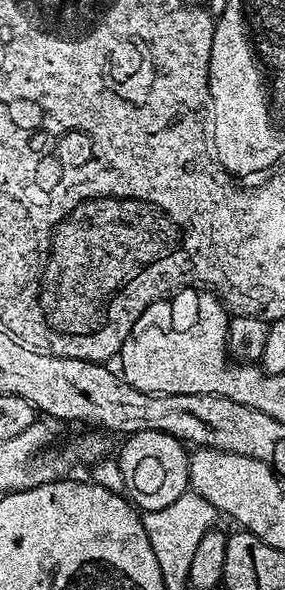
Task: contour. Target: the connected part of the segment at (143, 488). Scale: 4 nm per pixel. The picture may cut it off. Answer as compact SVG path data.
M136 432L123 442L126 443L123 444L122 451L116 454L122 477L122 490L139 511L168 508L168 504L176 504L176 500L180 500L180 496L187 493L190 484L190 457L187 447L180 439L168 436L164 432Z

